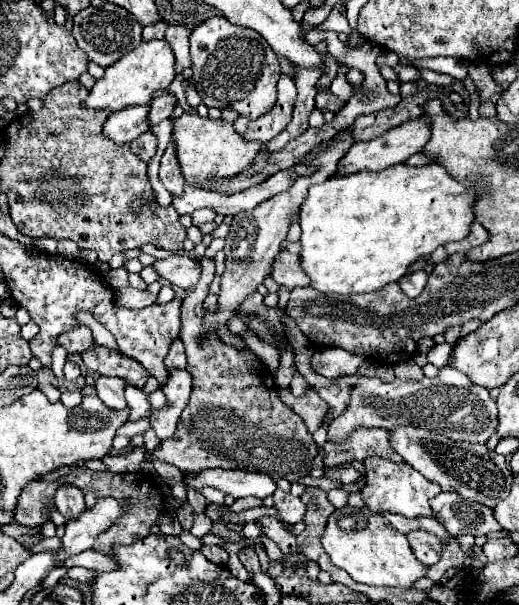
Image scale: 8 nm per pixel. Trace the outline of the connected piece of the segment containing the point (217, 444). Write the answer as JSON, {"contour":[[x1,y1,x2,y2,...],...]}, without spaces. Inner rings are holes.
{"contour":[[200,256,198,262,202,268,200,282,192,290,186,290,180,330,180,340,188,356,186,370,192,374,192,394,174,438,160,442,148,460,168,462,182,472,198,472,202,468,256,470,268,474,272,480,286,478,288,482,296,482,310,474,310,462,318,454,318,446,302,418,280,400,272,372,256,354,250,350,238,352,222,344,214,332,204,330,202,302,214,278,214,260],[198,338,204,338,204,342,198,344]]}

